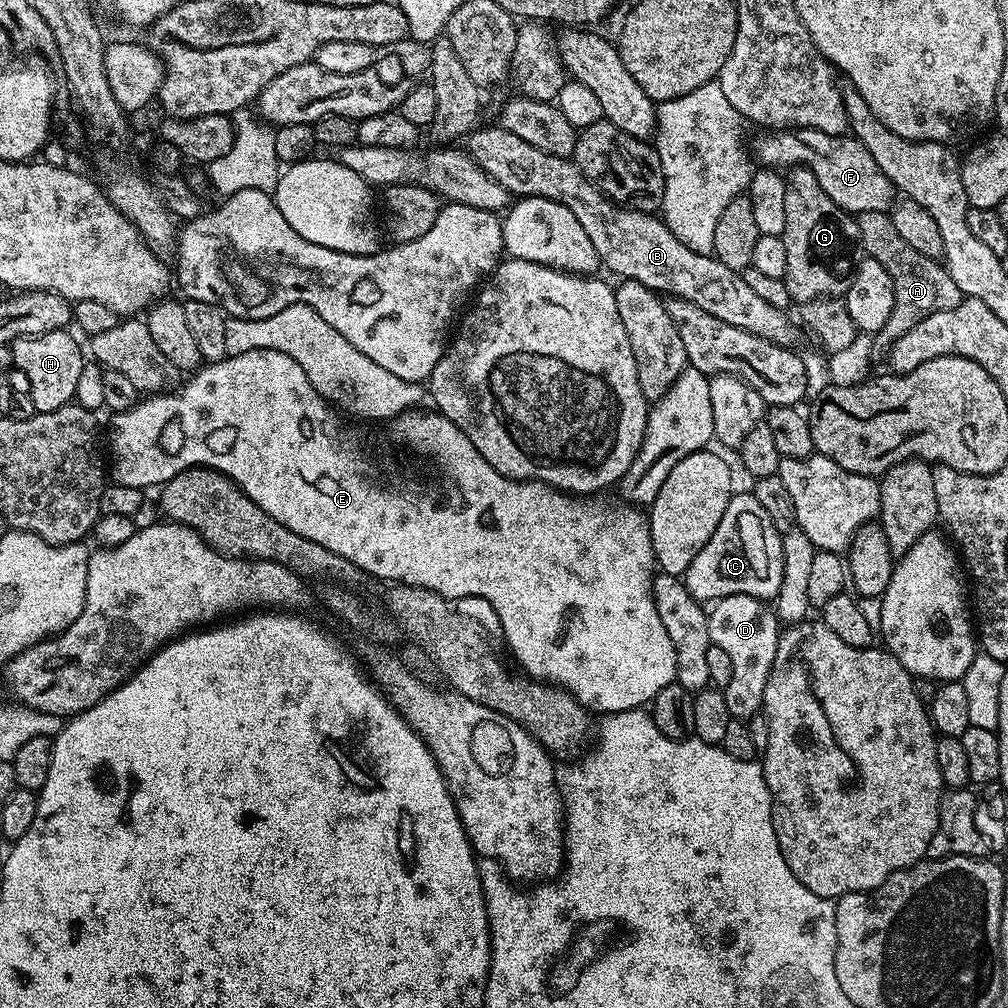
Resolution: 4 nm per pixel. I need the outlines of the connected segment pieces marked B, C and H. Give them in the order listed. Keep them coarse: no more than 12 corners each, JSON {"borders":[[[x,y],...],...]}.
{"borders":[[[499,126],[468,155],[516,198],[566,206],[601,265],[775,344],[797,325],[741,273],[614,203],[575,159]],[[737,491],[683,575],[704,604],[773,601],[783,535]],[[71,331],[23,336],[12,362],[37,412],[73,403],[86,352]]]}

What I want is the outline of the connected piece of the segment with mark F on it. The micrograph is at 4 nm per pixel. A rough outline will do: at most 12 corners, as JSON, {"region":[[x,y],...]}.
{"region":[[768,130],[765,168],[809,168],[843,212],[888,212],[892,184],[848,134]]}

